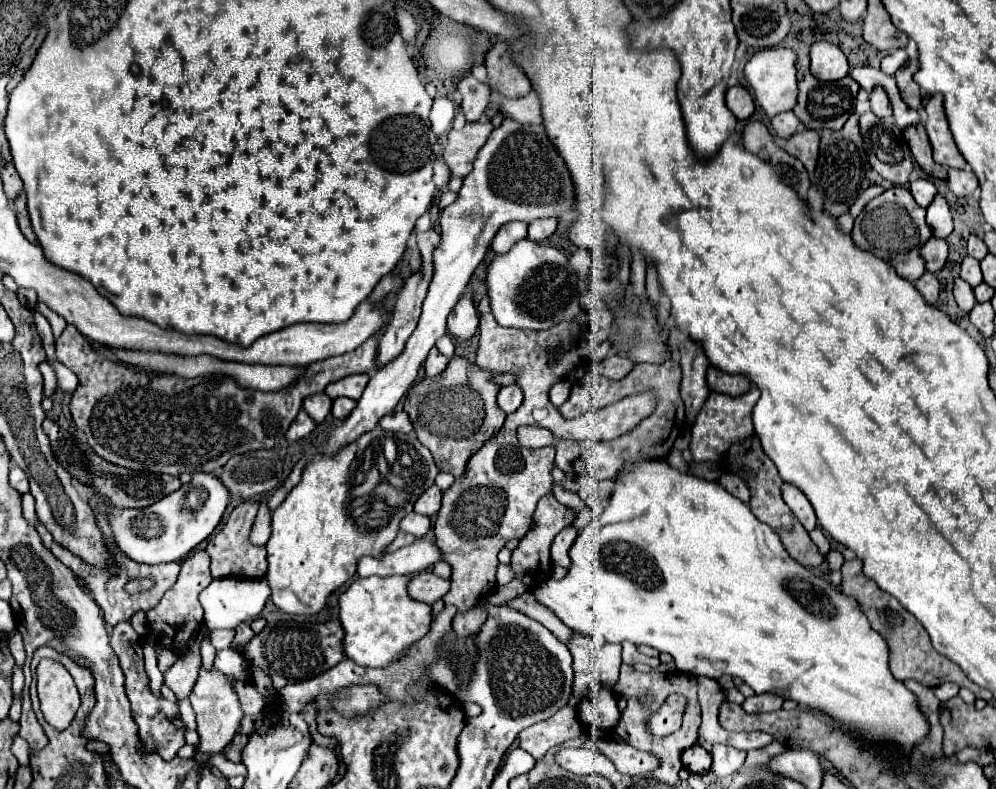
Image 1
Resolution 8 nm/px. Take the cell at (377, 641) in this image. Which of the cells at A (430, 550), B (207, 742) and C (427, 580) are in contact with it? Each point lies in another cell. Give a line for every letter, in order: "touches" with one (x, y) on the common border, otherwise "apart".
A: touches (385, 576)
B: apart
C: touches (411, 597)

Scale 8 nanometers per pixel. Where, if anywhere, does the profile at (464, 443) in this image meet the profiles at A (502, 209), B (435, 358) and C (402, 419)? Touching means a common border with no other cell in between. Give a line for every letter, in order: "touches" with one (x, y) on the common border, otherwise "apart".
A: touches (409, 389)
B: touches (439, 373)
C: touches (409, 420)

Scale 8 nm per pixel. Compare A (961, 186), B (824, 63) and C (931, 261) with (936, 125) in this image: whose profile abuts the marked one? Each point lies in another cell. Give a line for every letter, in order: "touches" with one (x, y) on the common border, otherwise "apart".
A: touches (958, 168)
B: apart
C: apart

